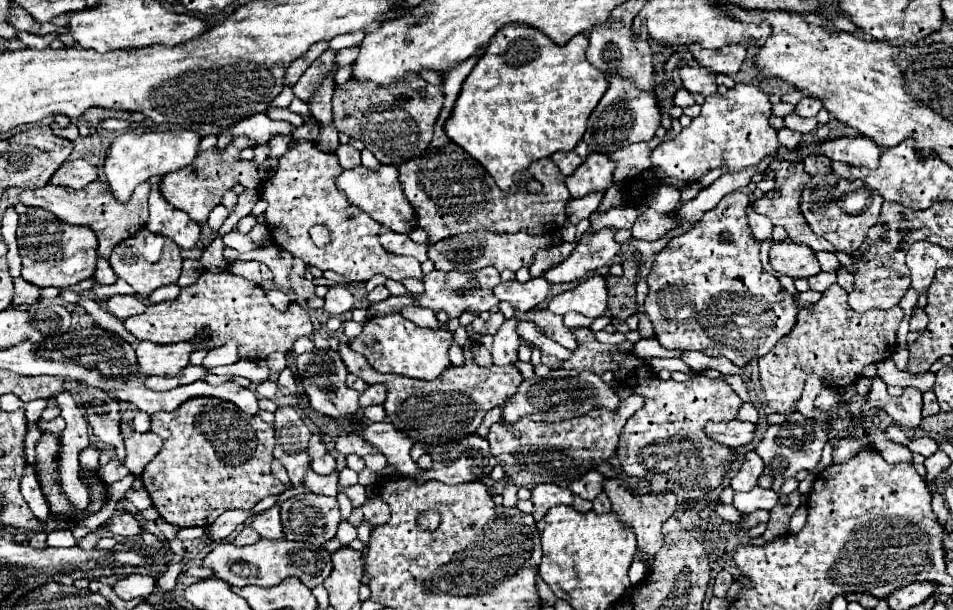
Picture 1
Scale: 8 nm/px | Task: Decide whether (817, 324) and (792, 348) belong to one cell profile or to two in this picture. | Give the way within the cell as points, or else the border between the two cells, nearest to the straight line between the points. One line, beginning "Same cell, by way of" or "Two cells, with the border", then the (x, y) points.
Same cell, by way of (810, 341)

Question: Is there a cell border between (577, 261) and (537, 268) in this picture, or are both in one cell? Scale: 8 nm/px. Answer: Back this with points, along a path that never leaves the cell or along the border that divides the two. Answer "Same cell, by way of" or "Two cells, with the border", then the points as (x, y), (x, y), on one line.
Two cells, with the border (541, 277), (544, 272), (552, 269), (552, 266), (559, 265), (560, 262), (568, 258), (577, 244)

